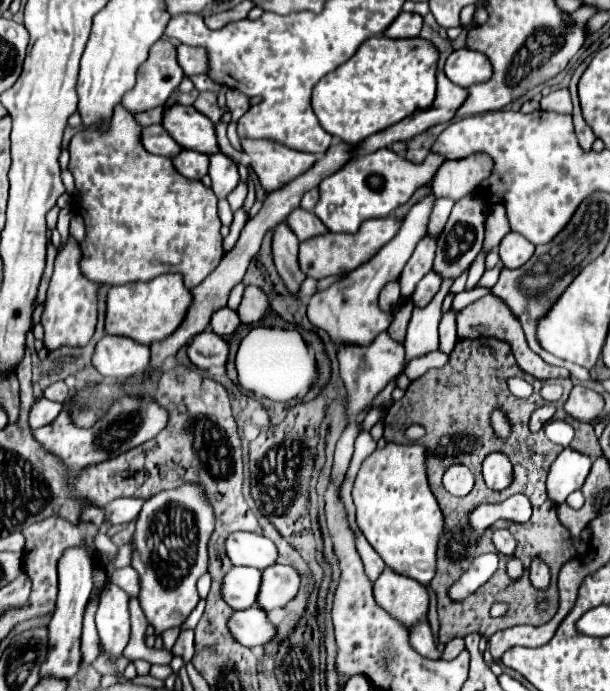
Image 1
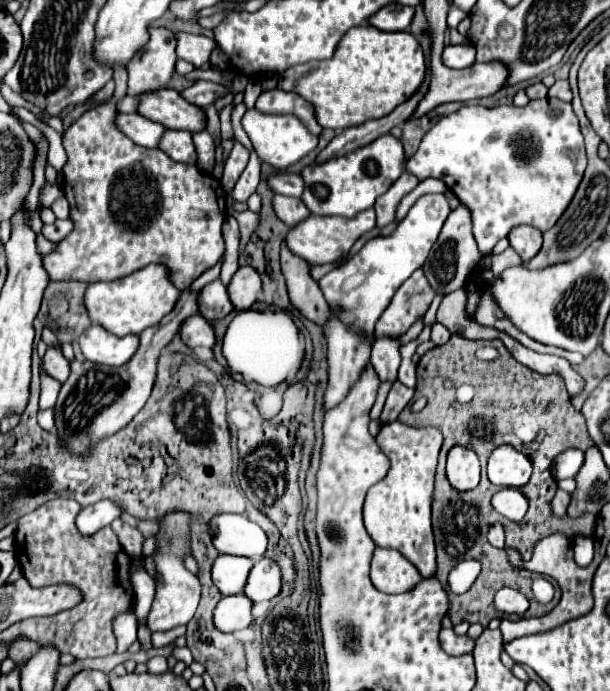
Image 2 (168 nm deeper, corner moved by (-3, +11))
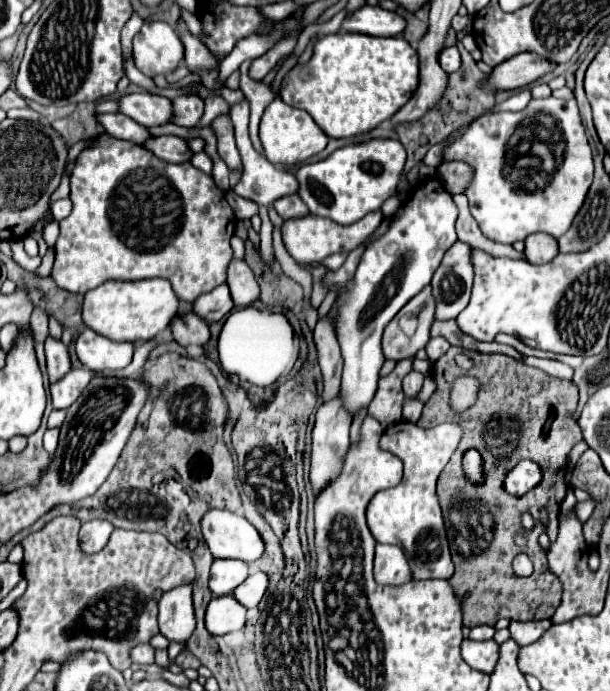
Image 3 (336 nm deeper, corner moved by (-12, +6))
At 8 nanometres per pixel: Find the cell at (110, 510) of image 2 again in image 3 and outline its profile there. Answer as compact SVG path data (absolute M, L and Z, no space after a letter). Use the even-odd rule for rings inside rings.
M91 520L91 522L85 522L81 526L81 532L79 532L79 546L85 554L95 554L99 552L109 536L113 532L113 526L105 520Z

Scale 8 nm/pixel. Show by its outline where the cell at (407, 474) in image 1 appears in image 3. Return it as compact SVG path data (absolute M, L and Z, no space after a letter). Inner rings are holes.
M397 422L383 432L379 442L381 450L395 454L403 462L405 470L399 486L381 490L371 498L367 506L367 526L377 542L395 544L403 548L415 580L427 578L449 580L451 574L455 572L441 506L435 494L435 484L461 438L463 428L459 424L439 424L435 428L423 430L411 422Z

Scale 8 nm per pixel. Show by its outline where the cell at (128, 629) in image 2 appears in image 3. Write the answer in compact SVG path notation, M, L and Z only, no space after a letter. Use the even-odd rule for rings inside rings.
M139 644L131 650L131 658L133 662L145 666L145 664L153 664L155 662L155 650L151 648L151 644Z

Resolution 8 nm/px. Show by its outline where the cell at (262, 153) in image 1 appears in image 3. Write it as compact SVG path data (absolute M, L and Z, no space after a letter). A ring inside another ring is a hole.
M275 98L265 108L265 114L263 114L261 126L259 126L259 138L261 138L261 144L263 144L265 158L275 166L293 166L293 164L305 162L311 156L325 150L325 146L329 142L325 132L313 122L313 118L305 110L291 108L281 98Z

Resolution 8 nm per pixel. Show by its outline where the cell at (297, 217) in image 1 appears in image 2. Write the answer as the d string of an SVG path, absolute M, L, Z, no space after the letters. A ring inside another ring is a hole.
M274 195L274 211L278 219L282 219L288 227L294 227L296 223L304 221L310 215L310 211L304 207L300 199L286 197L286 195Z

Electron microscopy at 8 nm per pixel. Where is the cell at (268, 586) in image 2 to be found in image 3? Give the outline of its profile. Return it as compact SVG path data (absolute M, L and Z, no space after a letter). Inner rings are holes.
M253 572L253 574L249 574L249 576L245 578L243 584L239 584L239 586L235 588L233 596L235 596L235 598L239 600L239 604L243 604L245 608L255 608L255 606L261 602L267 586L269 586L267 574L263 574L263 572Z

